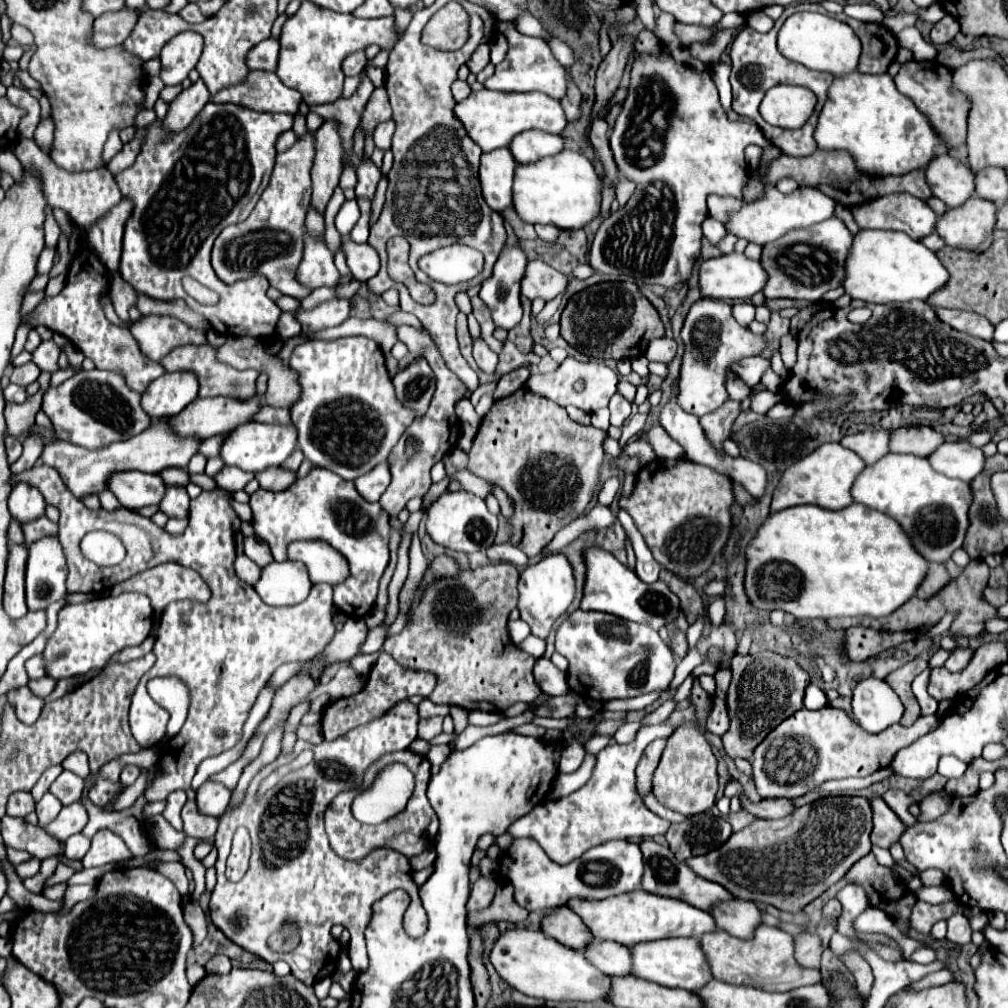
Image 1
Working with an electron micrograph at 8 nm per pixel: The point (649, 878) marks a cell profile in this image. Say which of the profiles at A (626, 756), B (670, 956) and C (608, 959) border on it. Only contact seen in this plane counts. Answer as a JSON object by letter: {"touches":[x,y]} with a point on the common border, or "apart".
{"A":{"touches":[646,838]},"B":"apart","C":"apart"}

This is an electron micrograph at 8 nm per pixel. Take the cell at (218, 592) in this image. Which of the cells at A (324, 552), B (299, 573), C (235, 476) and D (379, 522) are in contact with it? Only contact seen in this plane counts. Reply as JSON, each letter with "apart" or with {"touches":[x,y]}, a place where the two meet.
{"A":{"touches":[323,582]},"B":{"touches":[283,605]},"C":{"touches":[227,490]},"D":{"touches":[332,598]}}

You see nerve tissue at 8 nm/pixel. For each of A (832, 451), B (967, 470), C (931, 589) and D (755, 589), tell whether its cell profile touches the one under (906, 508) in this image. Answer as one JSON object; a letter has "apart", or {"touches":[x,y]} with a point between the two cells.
{"A":{"touches":[854,482]},"B":{"touches":[945,474]},"C":{"touches":[938,562]},"D":{"touches":[899,524]}}

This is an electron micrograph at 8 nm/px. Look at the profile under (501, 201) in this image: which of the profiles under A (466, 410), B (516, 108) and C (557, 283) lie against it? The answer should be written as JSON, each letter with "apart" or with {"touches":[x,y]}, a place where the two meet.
{"A":"apart","B":{"touches":[496,149]},"C":"apart"}

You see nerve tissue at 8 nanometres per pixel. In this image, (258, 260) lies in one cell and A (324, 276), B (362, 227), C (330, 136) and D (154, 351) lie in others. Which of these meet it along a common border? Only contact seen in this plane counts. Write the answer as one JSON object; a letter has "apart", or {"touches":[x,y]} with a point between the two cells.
{"A":{"touches":[299,263]},"B":"apart","C":{"touches":[311,167]},"D":"apart"}

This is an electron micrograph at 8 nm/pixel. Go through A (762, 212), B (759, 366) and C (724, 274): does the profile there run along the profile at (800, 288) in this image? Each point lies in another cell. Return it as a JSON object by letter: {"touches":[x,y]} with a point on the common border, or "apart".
{"A":{"touches":[798,229]},"B":"apart","C":{"touches":[767,274]}}

